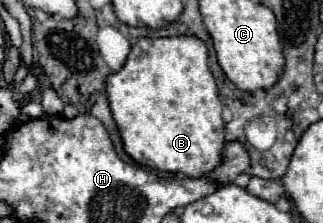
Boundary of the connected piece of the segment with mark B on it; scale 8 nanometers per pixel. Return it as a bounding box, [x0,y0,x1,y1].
[107,36,223,178]

